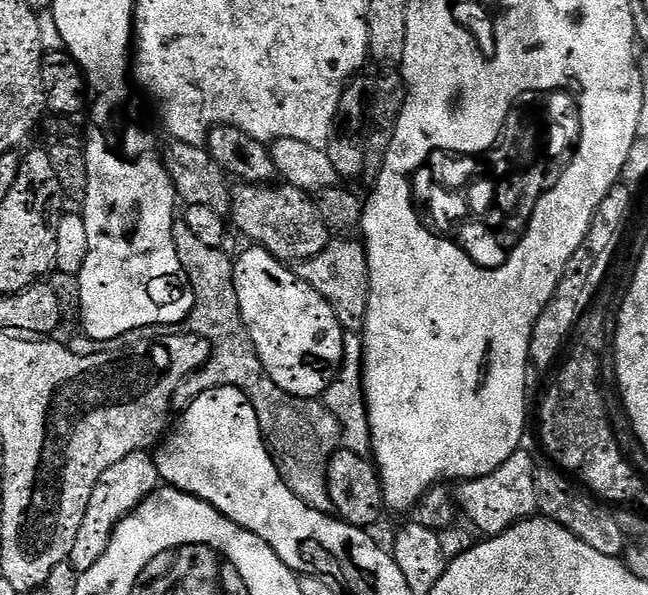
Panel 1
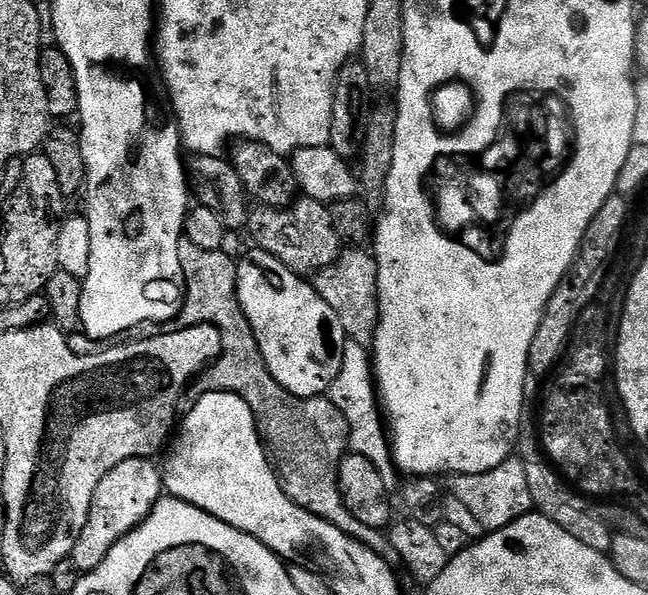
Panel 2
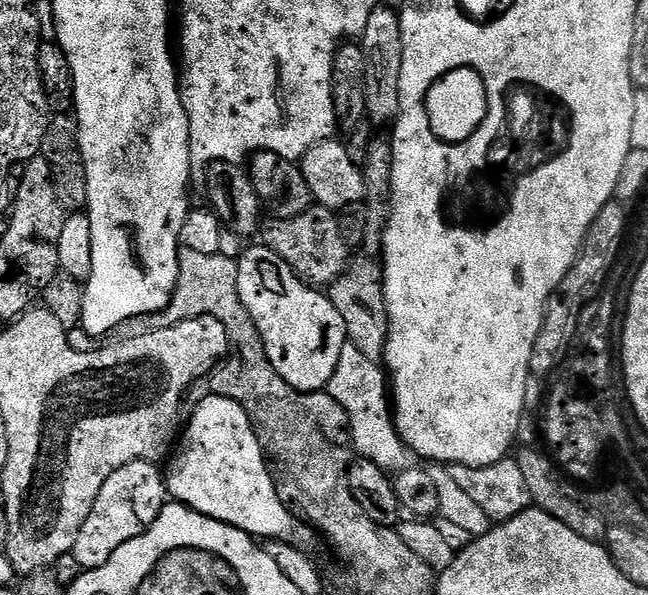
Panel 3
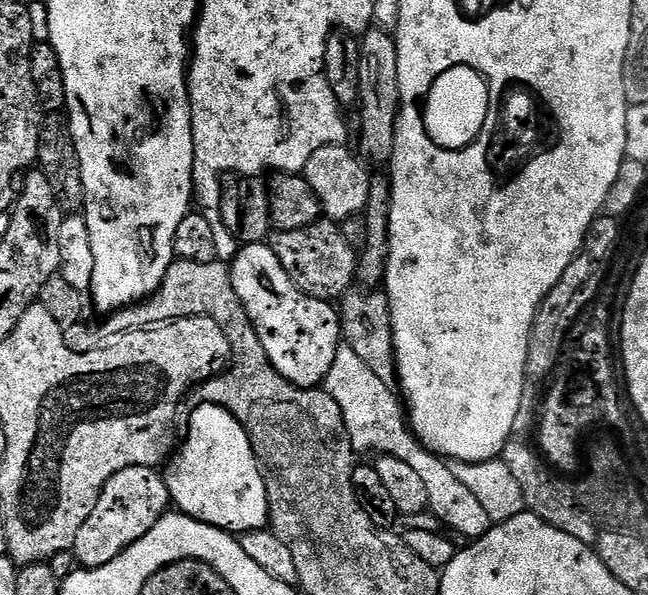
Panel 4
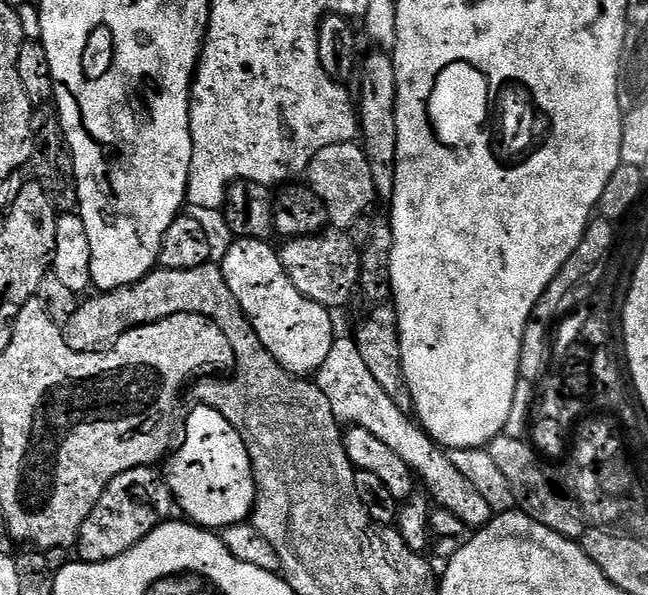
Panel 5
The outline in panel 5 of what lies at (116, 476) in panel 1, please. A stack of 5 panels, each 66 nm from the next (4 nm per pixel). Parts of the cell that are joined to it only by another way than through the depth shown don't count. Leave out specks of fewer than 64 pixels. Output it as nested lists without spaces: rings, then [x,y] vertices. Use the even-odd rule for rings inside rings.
[[[152,466],[126,470],[110,482],[98,506],[90,510],[80,531],[78,549],[79,559],[83,563],[101,564],[110,558],[118,558],[173,515],[174,501],[168,481],[161,473],[159,476],[156,470]]]

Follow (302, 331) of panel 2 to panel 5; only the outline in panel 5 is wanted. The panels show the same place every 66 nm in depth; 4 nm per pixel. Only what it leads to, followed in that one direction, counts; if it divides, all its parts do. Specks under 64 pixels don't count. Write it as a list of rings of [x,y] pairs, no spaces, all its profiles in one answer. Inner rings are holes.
[[[236,238],[231,241],[222,267],[224,277],[234,290],[234,298],[242,306],[246,318],[254,326],[262,346],[274,354],[274,358],[287,372],[307,377],[314,374],[326,362],[334,339],[332,316],[329,309],[306,298],[296,289],[280,261],[279,251],[263,240]]]

